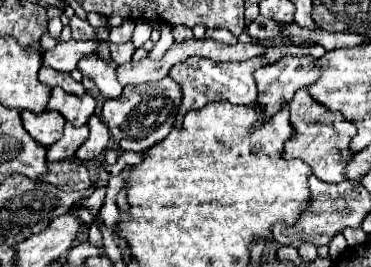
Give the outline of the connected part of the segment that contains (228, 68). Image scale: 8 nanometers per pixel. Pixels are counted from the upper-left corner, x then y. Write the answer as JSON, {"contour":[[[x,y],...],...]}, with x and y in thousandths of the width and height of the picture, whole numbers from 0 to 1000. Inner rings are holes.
{"contour":[[[712,202],[658,225],[658,232],[577,232],[577,225],[555,225],[539,217],[534,225],[534,262],[528,262],[528,210],[523,217],[501,217],[496,232],[474,240],[458,262],[458,285],[485,307],[491,330],[491,397],[480,412],[474,434],[474,479],[491,457],[491,434],[512,412],[539,412],[550,404],[561,382],[577,375],[620,375],[631,390],[685,390],[695,367],[695,337],[690,337],[690,307],[685,307],[685,270],[706,247],[717,247],[722,225]]]}

